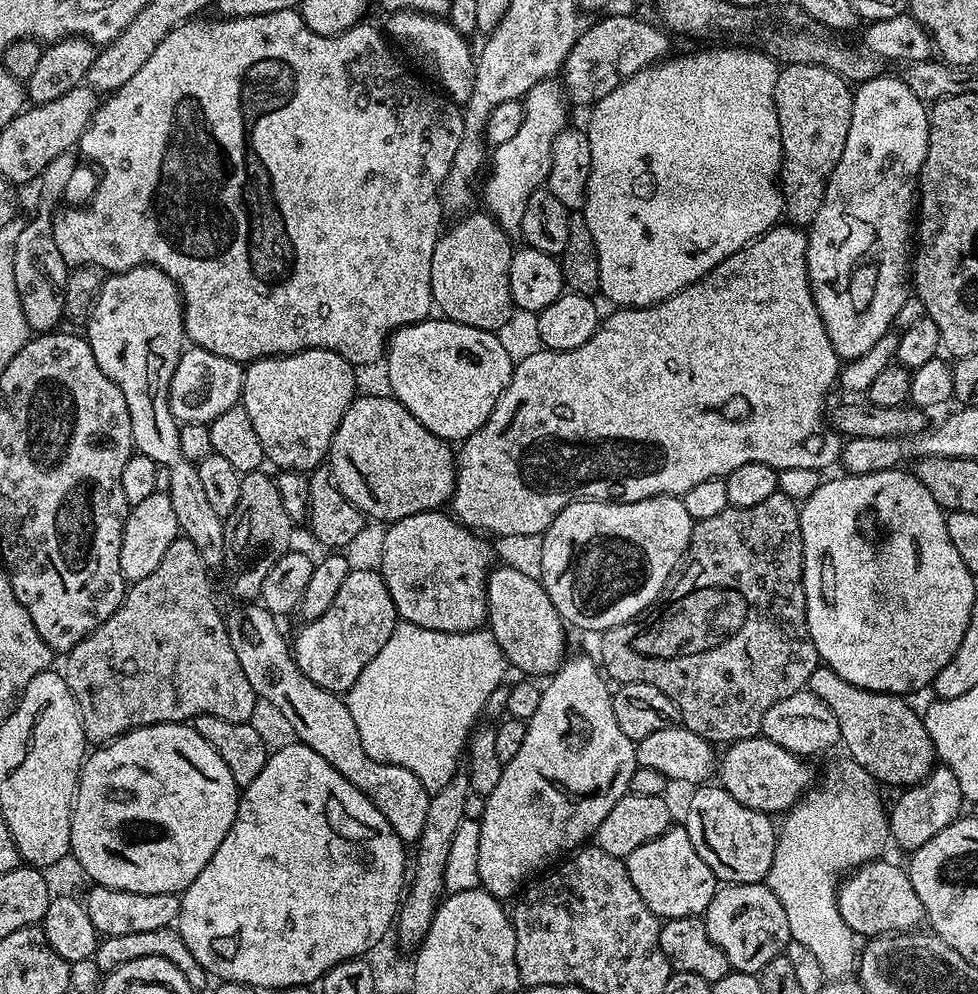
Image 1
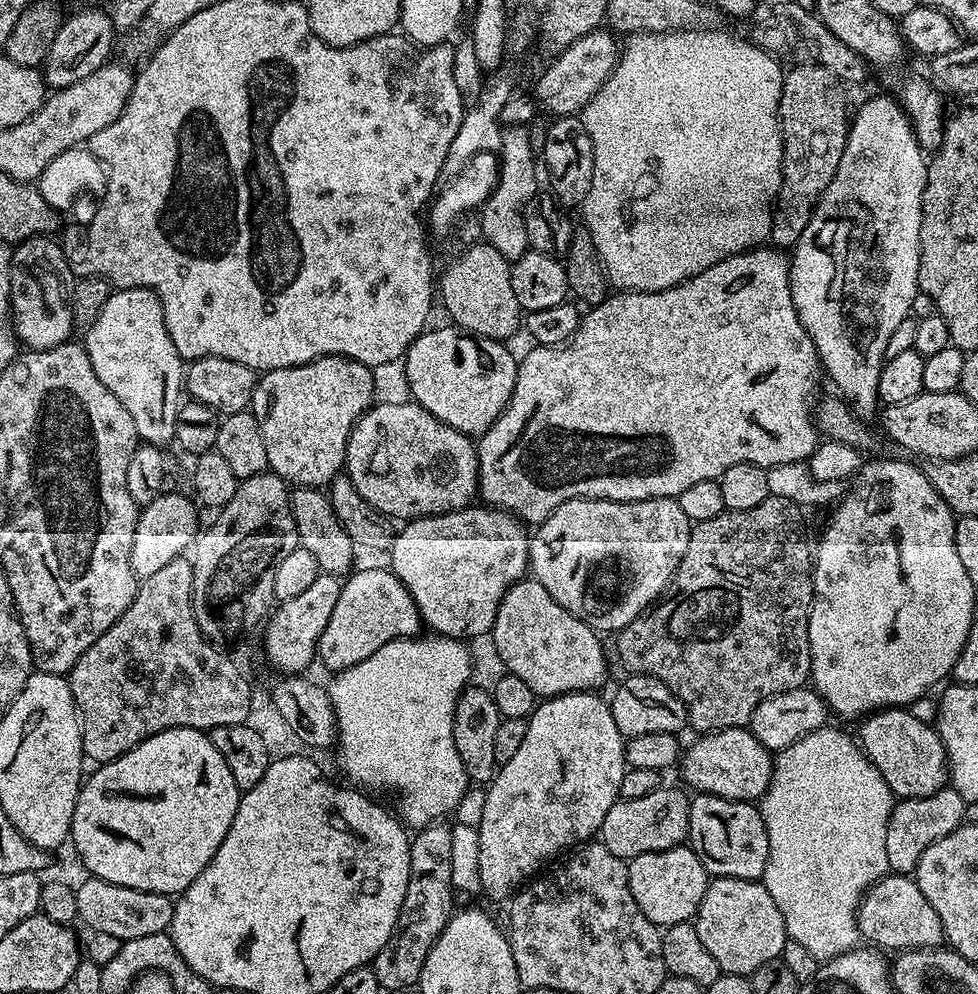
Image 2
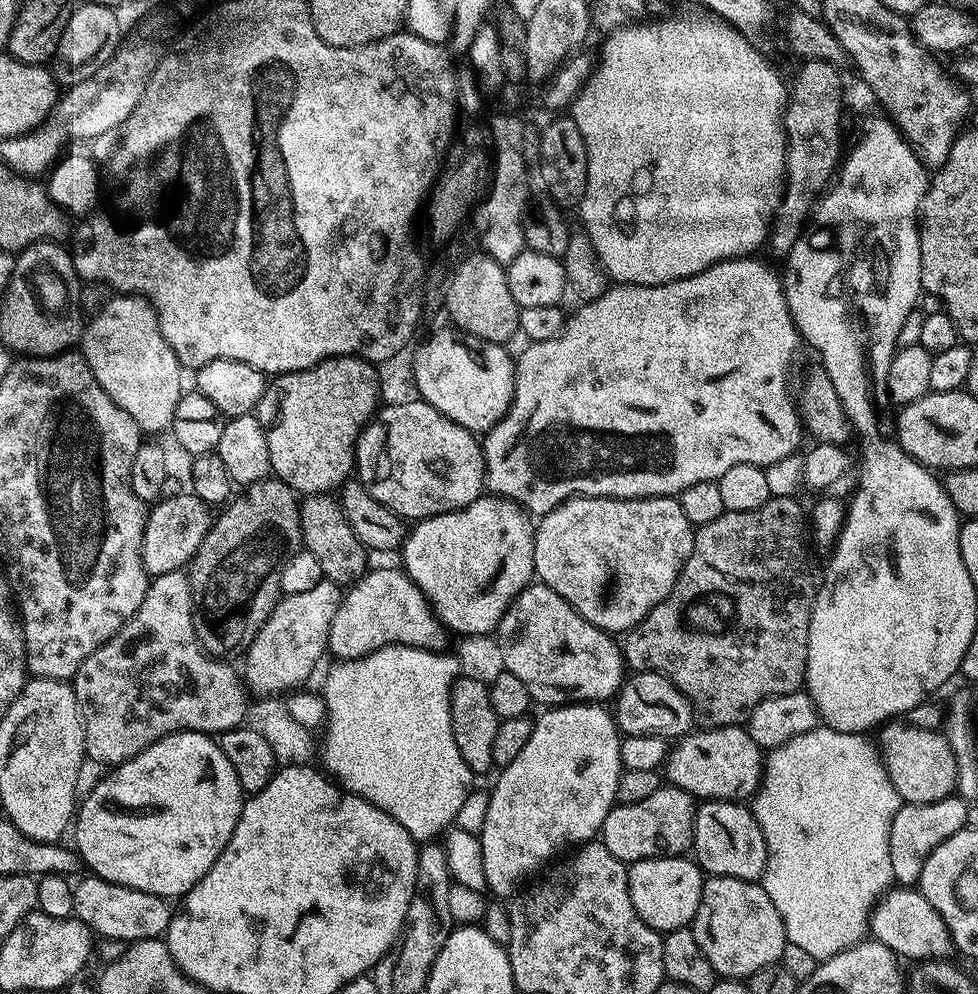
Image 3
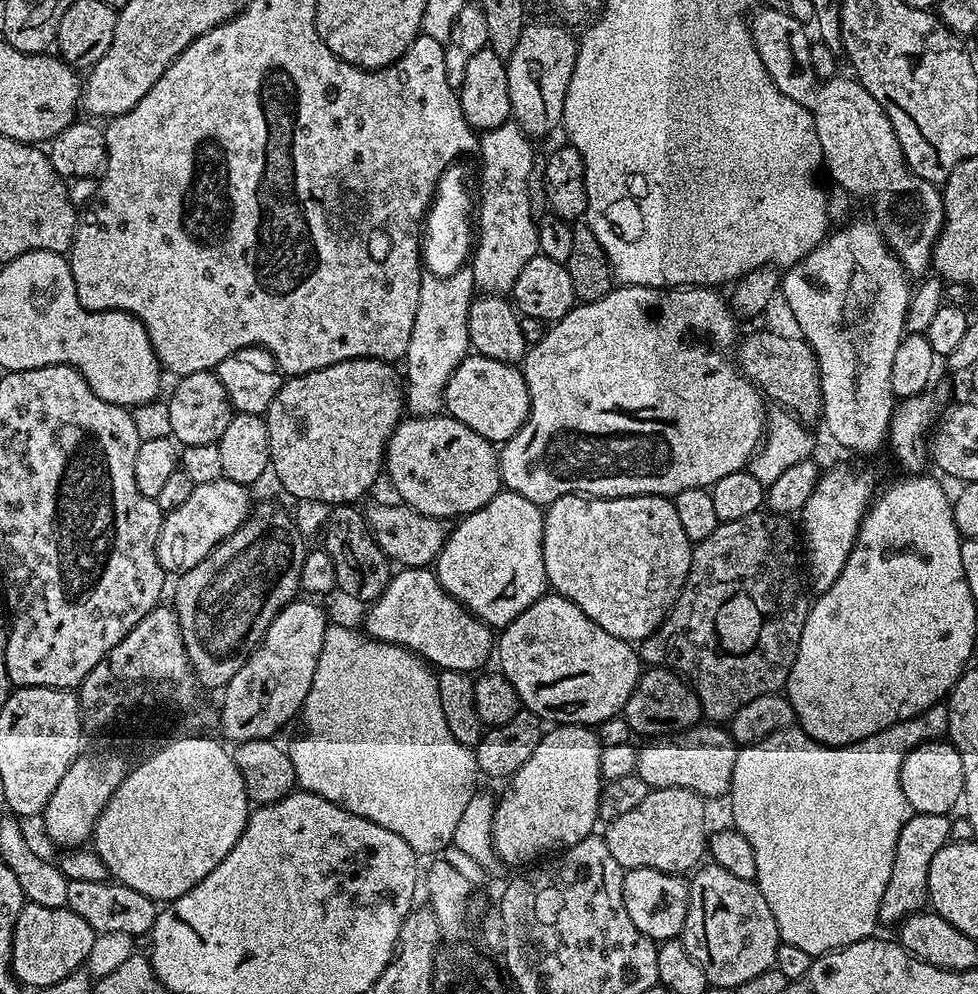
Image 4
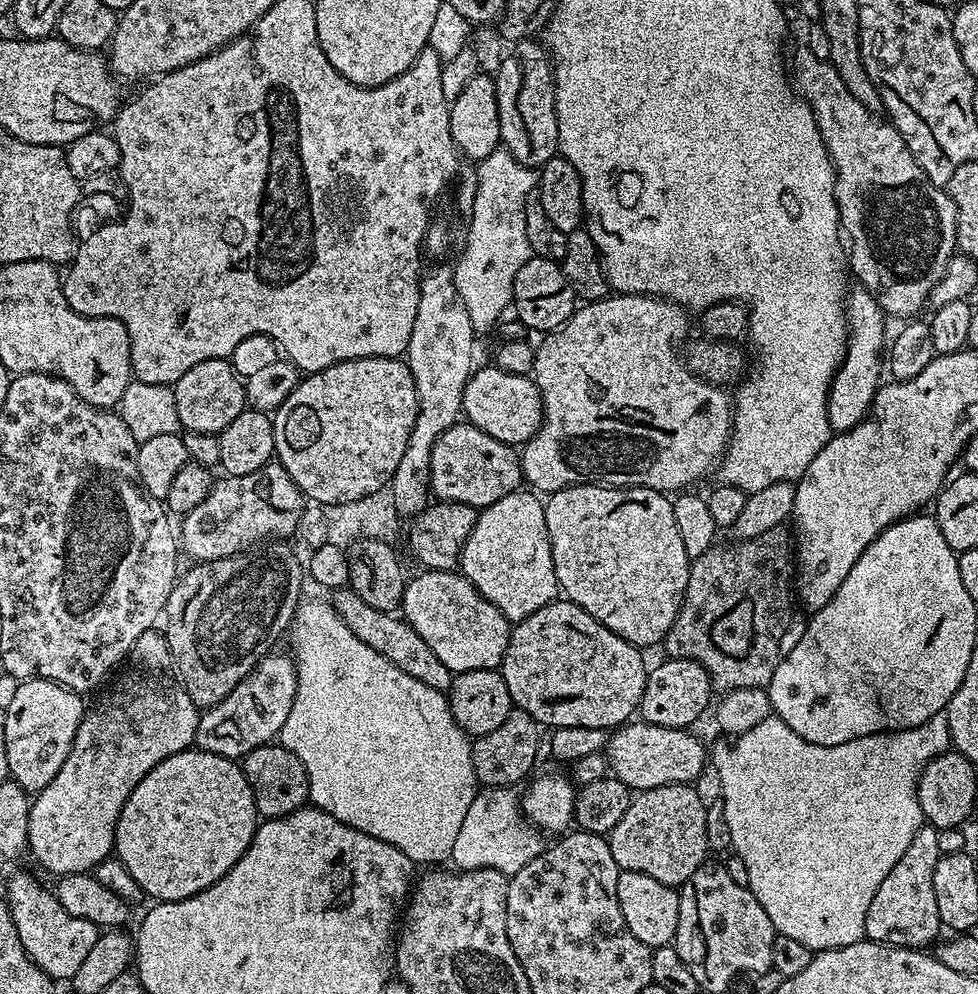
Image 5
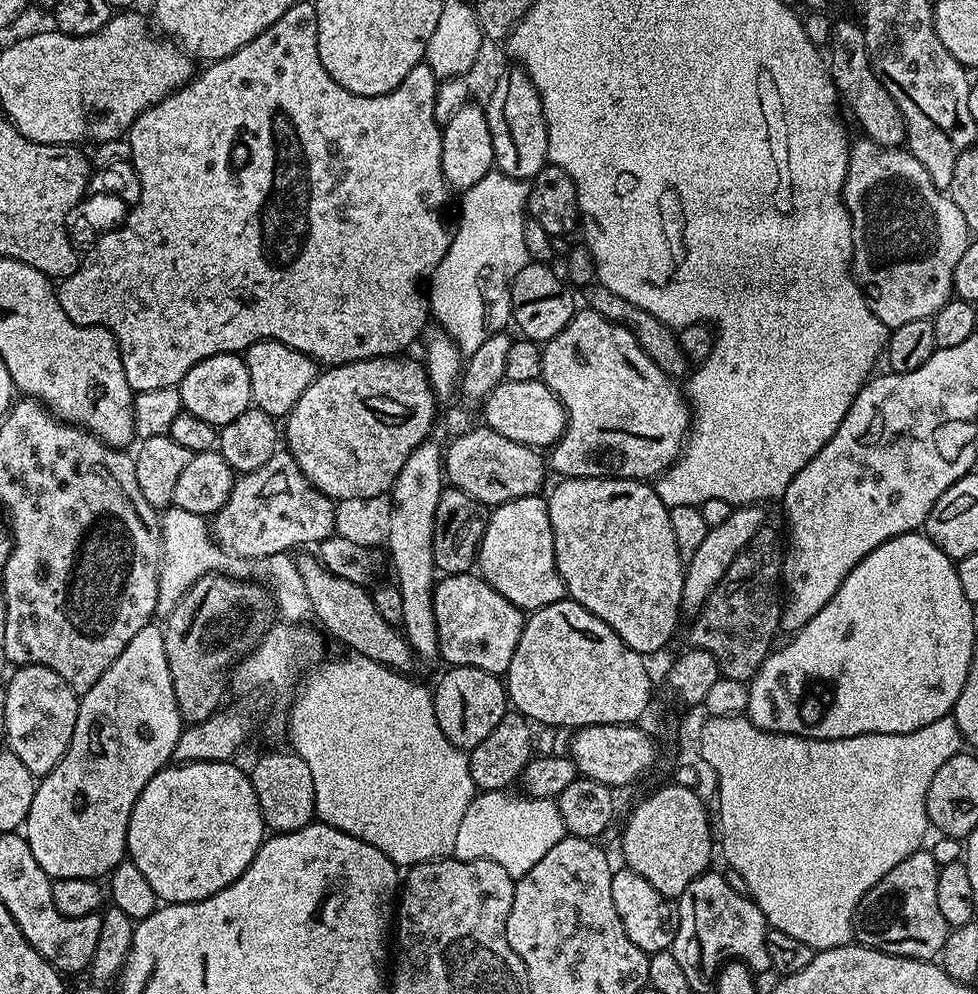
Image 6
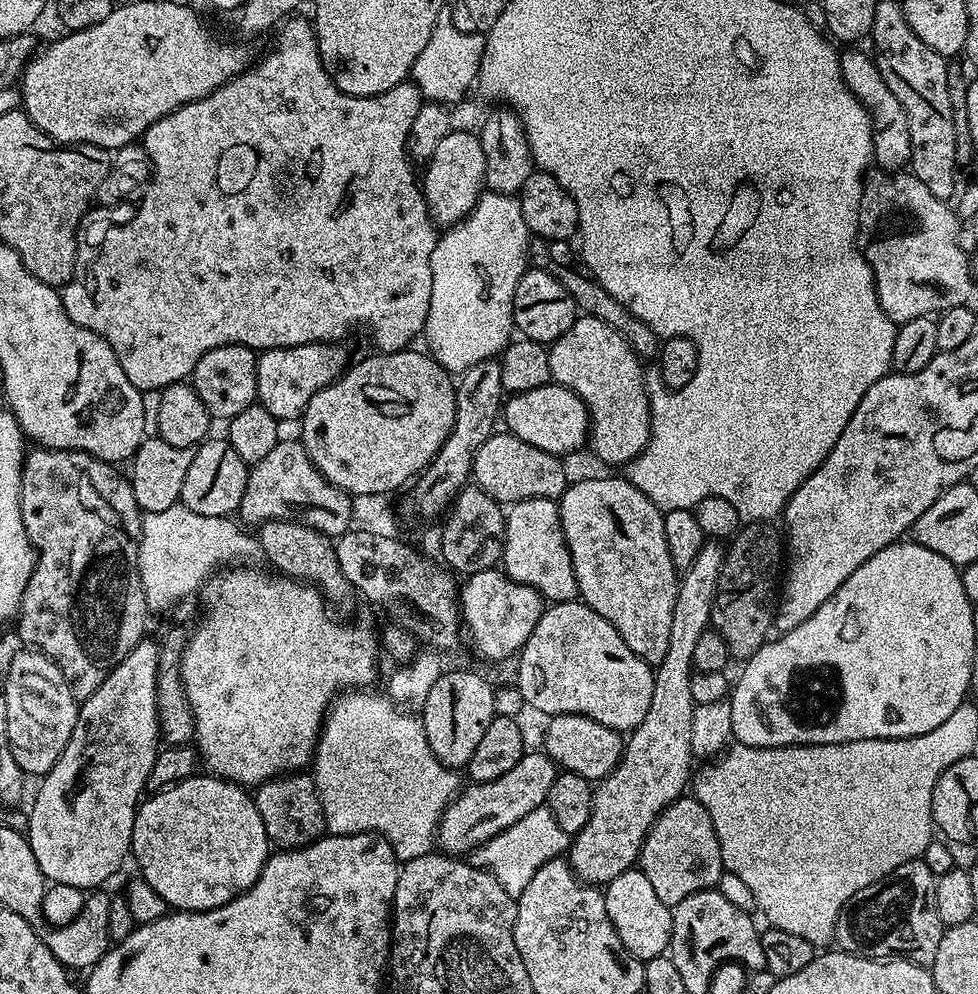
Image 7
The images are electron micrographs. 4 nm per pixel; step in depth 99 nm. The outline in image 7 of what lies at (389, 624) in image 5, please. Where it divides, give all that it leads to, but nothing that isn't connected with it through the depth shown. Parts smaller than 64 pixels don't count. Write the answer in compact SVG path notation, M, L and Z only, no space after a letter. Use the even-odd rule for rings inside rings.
M267 520L259 525L258 539L263 557L272 562L271 567L277 573L311 584L321 592L333 609L351 606L354 589L346 574L342 574L342 566L338 566L338 554L333 537L305 524L299 524L296 520Z

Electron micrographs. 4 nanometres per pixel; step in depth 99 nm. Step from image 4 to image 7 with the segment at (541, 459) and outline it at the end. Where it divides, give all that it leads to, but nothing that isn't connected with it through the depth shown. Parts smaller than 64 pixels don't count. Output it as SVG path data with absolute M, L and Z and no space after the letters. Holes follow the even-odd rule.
M577 315L576 320L548 348L552 380L568 388L588 408L590 449L604 464L627 466L643 452L652 436L653 405L648 405L648 388L640 369L640 356L618 330L598 318Z

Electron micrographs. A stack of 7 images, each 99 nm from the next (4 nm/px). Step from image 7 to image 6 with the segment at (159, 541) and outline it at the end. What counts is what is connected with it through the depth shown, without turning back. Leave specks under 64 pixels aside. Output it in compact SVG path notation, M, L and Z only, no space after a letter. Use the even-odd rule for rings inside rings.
M169 507L160 516L160 573L158 574L156 616L166 618L174 610L182 594L186 594L186 590L194 586L198 578L213 574L254 580L257 584L264 585L272 594L279 617L285 621L304 622L307 621L307 617L313 615L310 598L306 596L306 586L302 586L302 576L298 574L296 561L288 552L270 554L262 558L236 556L232 552L227 552L213 539L210 535L209 521L205 517L190 514L190 510Z

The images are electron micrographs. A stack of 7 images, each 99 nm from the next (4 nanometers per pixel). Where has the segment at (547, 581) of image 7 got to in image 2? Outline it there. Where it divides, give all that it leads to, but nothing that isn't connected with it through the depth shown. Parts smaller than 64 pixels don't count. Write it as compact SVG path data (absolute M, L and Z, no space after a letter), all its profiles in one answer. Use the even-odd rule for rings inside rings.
M491 506L476 507L405 523L390 545L390 570L410 590L421 621L433 633L461 642L491 633L506 590L525 579L530 568L530 536L521 521Z

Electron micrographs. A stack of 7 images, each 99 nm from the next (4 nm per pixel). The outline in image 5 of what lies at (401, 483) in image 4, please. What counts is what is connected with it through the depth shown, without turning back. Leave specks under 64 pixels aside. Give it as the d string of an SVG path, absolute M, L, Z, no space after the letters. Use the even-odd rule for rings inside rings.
M457 422L434 442L430 454L430 492L437 501L462 502L466 506L483 510L498 498L517 491L522 484L520 458L510 444L490 438L482 430L467 422Z

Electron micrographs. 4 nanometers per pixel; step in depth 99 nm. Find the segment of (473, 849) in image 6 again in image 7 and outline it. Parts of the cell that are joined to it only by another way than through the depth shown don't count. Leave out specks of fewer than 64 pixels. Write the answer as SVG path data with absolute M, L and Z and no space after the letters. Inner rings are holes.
M545 806L530 810L526 818L518 818L514 826L502 830L494 838L475 848L470 853L470 860L477 868L485 868L487 872L494 874L494 878L502 882L502 890L519 898L522 890L530 886L530 878L534 878L534 874L538 874L538 870L546 866L546 862L561 859L569 847L570 838L566 830L558 826L554 814L550 814L550 810Z

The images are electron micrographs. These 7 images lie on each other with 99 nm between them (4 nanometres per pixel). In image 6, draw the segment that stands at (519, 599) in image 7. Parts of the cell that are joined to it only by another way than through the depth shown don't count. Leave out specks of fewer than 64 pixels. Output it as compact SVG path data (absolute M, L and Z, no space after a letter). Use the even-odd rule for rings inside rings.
M466 571L454 572L435 581L433 610L440 643L438 656L441 661L445 660L445 665L507 673L524 629L526 616L523 609L502 598L483 576Z

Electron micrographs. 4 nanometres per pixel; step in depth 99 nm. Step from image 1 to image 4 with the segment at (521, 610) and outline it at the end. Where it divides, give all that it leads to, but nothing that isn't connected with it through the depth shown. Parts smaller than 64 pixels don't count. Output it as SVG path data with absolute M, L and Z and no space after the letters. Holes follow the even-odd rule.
M546 594L534 606L522 610L514 622L507 624L498 636L499 671L514 686L521 705L539 716L541 721L553 720L553 725L583 724L597 726L621 715L640 680L642 661L631 643L598 626L574 602L559 594Z

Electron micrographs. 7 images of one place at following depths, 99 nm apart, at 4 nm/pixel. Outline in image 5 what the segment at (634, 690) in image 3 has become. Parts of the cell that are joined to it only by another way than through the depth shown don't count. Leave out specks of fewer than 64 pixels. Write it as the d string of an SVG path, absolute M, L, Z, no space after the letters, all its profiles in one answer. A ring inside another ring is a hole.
M697 660L664 661L649 671L646 686L642 690L638 716L643 723L663 728L682 728L688 730L694 718L714 700L714 689L710 678Z

